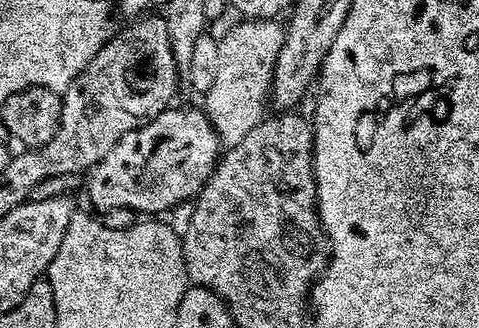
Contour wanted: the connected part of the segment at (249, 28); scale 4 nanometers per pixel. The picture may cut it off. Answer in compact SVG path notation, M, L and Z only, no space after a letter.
M248 19L239 22L223 38L220 37L217 77L210 92L204 95L203 98L203 102L205 102L203 104L204 113L210 123L213 124L220 145L227 150L241 144L249 132L266 117L265 106L267 102L269 104L269 97L274 85L275 66L286 39L284 27L278 21L272 19Z

